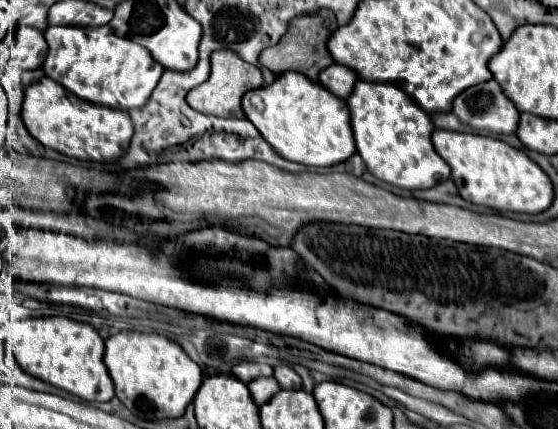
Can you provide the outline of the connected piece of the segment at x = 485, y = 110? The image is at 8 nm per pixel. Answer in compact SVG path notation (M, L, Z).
M496 79L478 83L474 87L468 87L466 91L462 91L456 99L454 99L454 107L452 113L468 127L476 129L476 131L490 131L496 135L508 135L510 129L516 131L518 127L518 119L520 119L520 111L516 109L516 105L504 95L502 87L498 85Z

